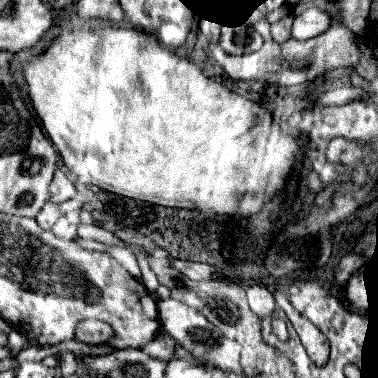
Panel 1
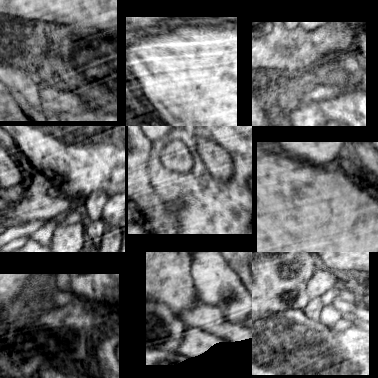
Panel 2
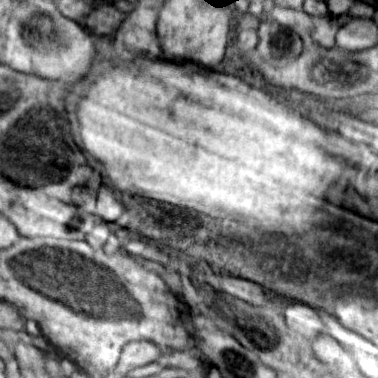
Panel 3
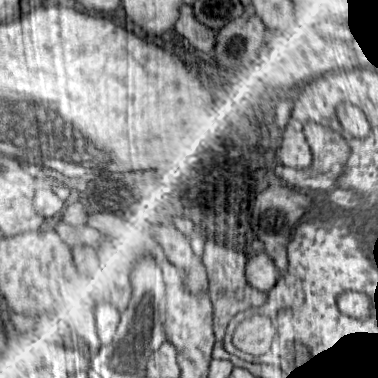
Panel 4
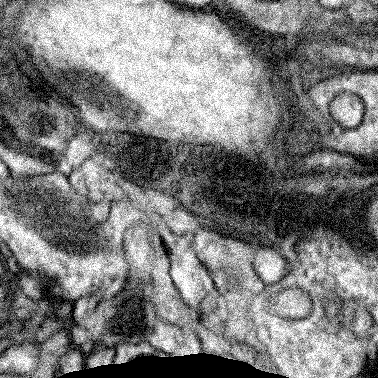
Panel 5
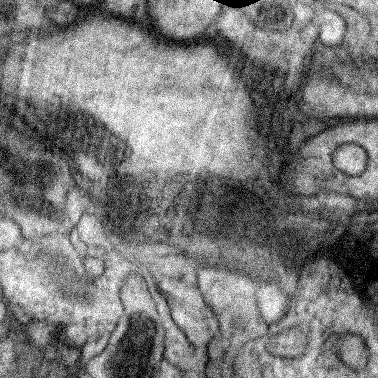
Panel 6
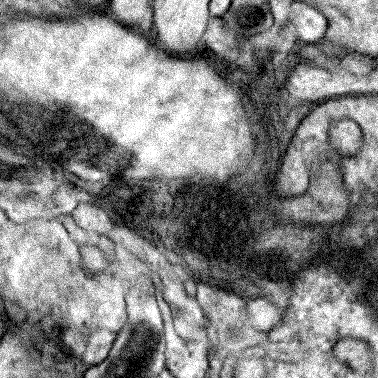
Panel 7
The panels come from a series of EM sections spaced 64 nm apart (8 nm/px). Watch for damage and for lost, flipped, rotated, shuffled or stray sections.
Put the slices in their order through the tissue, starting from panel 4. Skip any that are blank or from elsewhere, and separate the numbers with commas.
4, 7, 6, 5, 2, 1, 3

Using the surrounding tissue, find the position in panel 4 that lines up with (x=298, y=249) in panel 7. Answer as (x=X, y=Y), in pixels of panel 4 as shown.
(x=301, y=207)

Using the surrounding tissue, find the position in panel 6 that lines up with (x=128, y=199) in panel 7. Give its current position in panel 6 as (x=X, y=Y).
(x=119, y=201)

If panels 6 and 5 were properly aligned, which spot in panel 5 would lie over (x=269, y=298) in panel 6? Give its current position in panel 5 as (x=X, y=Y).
(x=263, y=260)

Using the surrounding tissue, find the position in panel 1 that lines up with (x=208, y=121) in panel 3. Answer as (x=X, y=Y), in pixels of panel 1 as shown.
(x=165, y=118)

